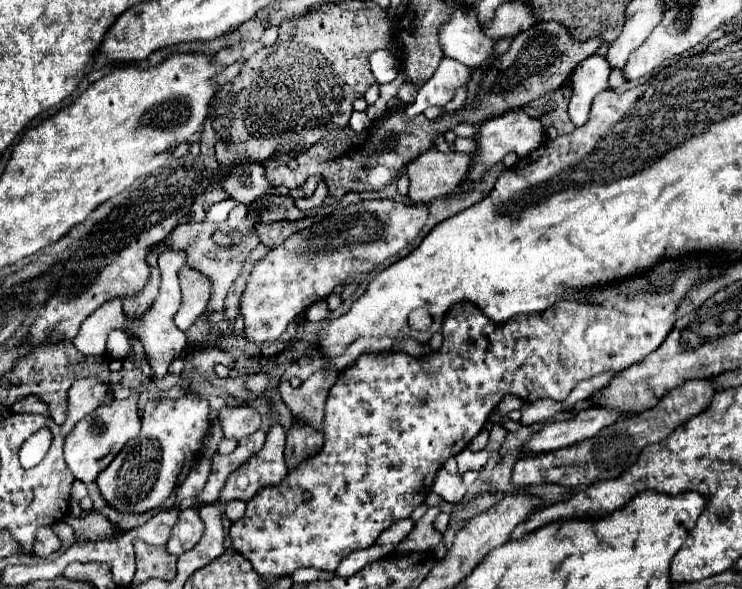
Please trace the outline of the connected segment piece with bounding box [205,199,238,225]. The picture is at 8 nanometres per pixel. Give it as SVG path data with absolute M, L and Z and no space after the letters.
M227 199L213 204L209 209L205 222L219 225L228 217L230 211L236 205L238 205L238 202L233 199Z

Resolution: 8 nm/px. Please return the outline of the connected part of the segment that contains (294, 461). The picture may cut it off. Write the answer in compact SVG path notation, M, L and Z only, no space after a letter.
M291 427L287 433L287 445L285 445L285 463L287 469L297 469L303 461L307 461L311 455L317 455L323 445L323 435L317 433L313 427Z

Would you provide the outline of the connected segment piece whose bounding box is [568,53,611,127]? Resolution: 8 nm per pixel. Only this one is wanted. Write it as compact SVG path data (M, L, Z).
M597 53L583 59L583 63L579 63L579 67L575 67L575 71L571 73L571 85L573 85L575 98L568 105L568 115L577 127L587 121L593 97L609 89L609 83L607 83L609 73L611 73L611 67L605 55L597 55Z

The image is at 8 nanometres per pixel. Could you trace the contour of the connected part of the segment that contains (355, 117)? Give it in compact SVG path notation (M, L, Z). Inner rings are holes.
M355 111L355 113L351 115L351 123L349 123L349 127L351 127L353 133L363 133L365 129L371 127L371 119L369 119L363 111Z

